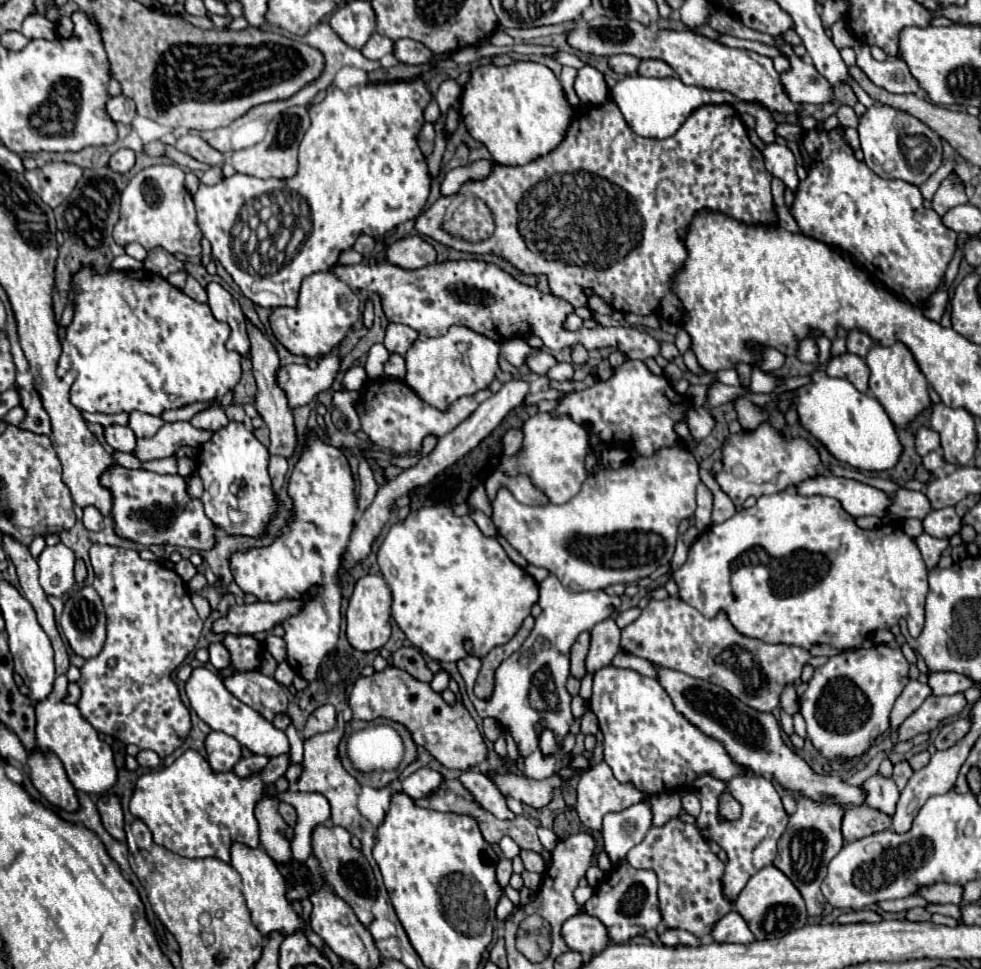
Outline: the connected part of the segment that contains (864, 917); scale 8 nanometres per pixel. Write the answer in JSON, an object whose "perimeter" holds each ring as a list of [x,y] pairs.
{"perimeter":[[[858,910],[858,912],[844,912],[838,918],[840,924],[860,924],[860,922],[882,922],[882,916],[874,910]]]}

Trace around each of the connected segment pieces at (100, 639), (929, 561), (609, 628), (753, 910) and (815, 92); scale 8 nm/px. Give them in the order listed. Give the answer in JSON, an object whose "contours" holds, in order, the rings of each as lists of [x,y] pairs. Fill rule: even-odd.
{"contours":[[[[84,586],[66,600],[60,626],[78,656],[92,658],[102,650],[106,640],[106,614],[92,586]]],[[[928,534],[916,536],[914,542],[916,542],[916,546],[918,546],[918,550],[920,550],[920,554],[922,554],[922,558],[924,558],[926,566],[928,566],[928,570],[938,564],[940,554],[942,554],[942,552],[948,548],[948,544],[950,544],[948,538],[940,540],[940,538],[932,538],[932,536],[928,536]]],[[[612,618],[602,620],[590,632],[590,650],[586,656],[586,672],[594,674],[596,670],[610,666],[612,658],[620,652],[620,628]]],[[[772,864],[762,868],[758,874],[754,874],[744,890],[736,898],[736,912],[746,920],[750,932],[754,934],[754,940],[774,940],[780,938],[792,930],[798,930],[806,924],[806,904],[800,896],[800,892],[794,888],[794,884]]],[[[784,46],[784,52],[790,58],[790,70],[780,74],[780,84],[788,98],[796,104],[826,104],[834,100],[834,92],[822,76],[818,76],[818,70],[814,68],[812,62],[806,62],[798,58],[792,50]]]]}

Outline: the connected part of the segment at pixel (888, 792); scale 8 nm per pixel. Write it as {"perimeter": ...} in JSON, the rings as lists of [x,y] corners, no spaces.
{"perimeter":[[[872,776],[870,780],[866,780],[862,784],[862,788],[866,788],[868,792],[868,798],[866,798],[866,804],[874,810],[880,810],[888,816],[894,816],[894,810],[896,810],[896,802],[898,802],[898,788],[894,784],[892,778],[882,778],[882,776]]]}

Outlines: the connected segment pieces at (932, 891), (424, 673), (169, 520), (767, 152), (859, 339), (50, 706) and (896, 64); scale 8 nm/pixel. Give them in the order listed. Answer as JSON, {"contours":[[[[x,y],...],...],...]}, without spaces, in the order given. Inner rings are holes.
{"contours":[[[[928,884],[920,886],[918,896],[934,904],[960,904],[962,902],[962,886],[958,884]]],[[[404,646],[404,648],[398,648],[394,654],[392,654],[392,666],[400,668],[400,670],[406,670],[408,674],[412,674],[416,680],[420,682],[432,682],[434,674],[428,670],[426,666],[426,660],[424,656],[414,648],[414,646]]],[[[120,464],[106,468],[100,476],[100,484],[112,494],[110,518],[116,536],[144,546],[170,544],[192,550],[212,550],[216,546],[216,526],[204,514],[202,500],[188,494],[188,480],[190,476],[130,470]]],[[[768,144],[764,148],[764,160],[766,160],[766,170],[780,178],[788,188],[796,190],[798,186],[798,174],[796,174],[796,160],[794,154],[780,144]]],[[[852,330],[850,334],[848,334],[848,342],[846,342],[846,346],[848,346],[848,352],[850,354],[856,354],[856,356],[860,356],[860,358],[864,358],[866,354],[868,354],[868,350],[872,348],[872,340],[864,334],[864,332],[860,332],[860,330]]],[[[58,676],[52,684],[52,692],[36,702],[36,746],[50,748],[62,762],[68,780],[76,790],[86,794],[106,792],[116,784],[116,764],[112,758],[112,750],[106,742],[98,738],[94,726],[80,714],[76,704],[64,702],[68,696],[68,680],[66,676]]],[[[860,40],[850,46],[856,52],[856,64],[866,72],[866,76],[880,88],[888,92],[918,92],[920,84],[918,80],[910,74],[910,68],[904,60],[900,58],[888,58],[884,62],[878,62],[870,56],[870,48],[862,44]]]]}

